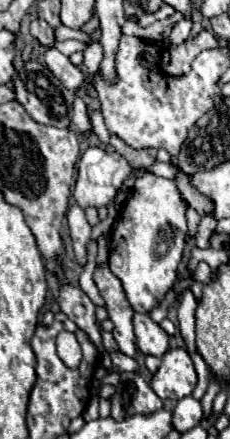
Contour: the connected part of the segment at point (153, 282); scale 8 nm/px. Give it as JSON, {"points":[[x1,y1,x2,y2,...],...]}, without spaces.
{"points":[[153,174,137,178,127,206,119,212,117,226,111,232,109,266,121,280,129,304,135,312,149,314,177,280,177,266,185,248,185,210,187,204,177,190,175,180]]}

